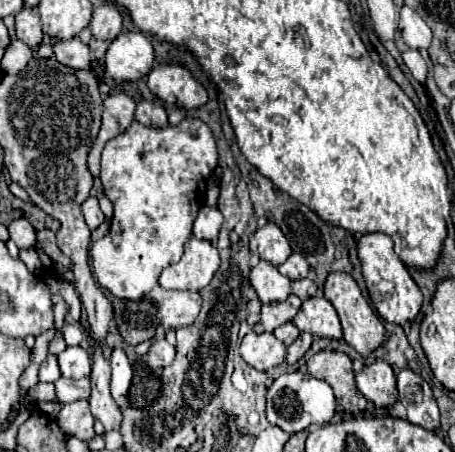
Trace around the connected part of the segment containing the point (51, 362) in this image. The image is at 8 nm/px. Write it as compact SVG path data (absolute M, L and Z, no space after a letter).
M48 355L48 357L42 361L42 365L40 365L40 381L54 383L56 379L60 379L58 359L56 359L56 355Z

